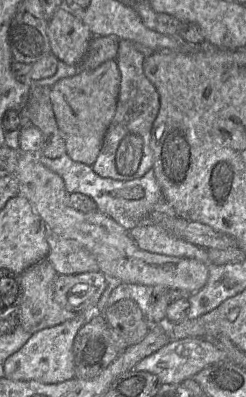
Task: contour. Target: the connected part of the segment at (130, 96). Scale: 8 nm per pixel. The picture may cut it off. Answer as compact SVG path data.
M135 48L124 55L117 55L115 59L121 74L116 112L92 166L94 172L103 178L131 181L143 177L153 168L150 144L153 123L160 109L160 98L155 86L145 76L144 59L144 55Z

